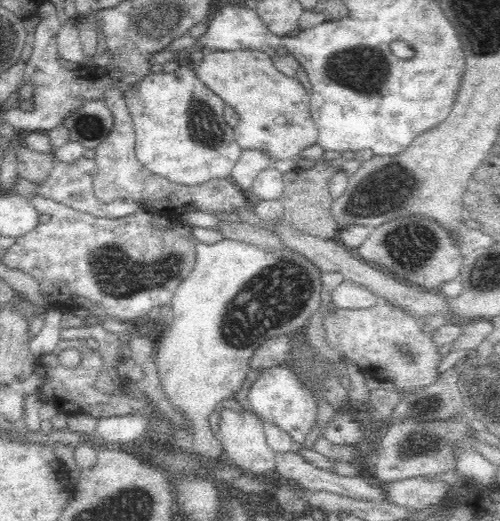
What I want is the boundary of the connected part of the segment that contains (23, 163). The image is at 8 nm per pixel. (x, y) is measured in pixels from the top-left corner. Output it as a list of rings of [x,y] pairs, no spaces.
[[[22,140],[18,142],[16,152],[18,152],[18,178],[24,178],[24,180],[40,186],[52,176],[52,170],[56,164],[54,154],[32,152],[22,144]]]

